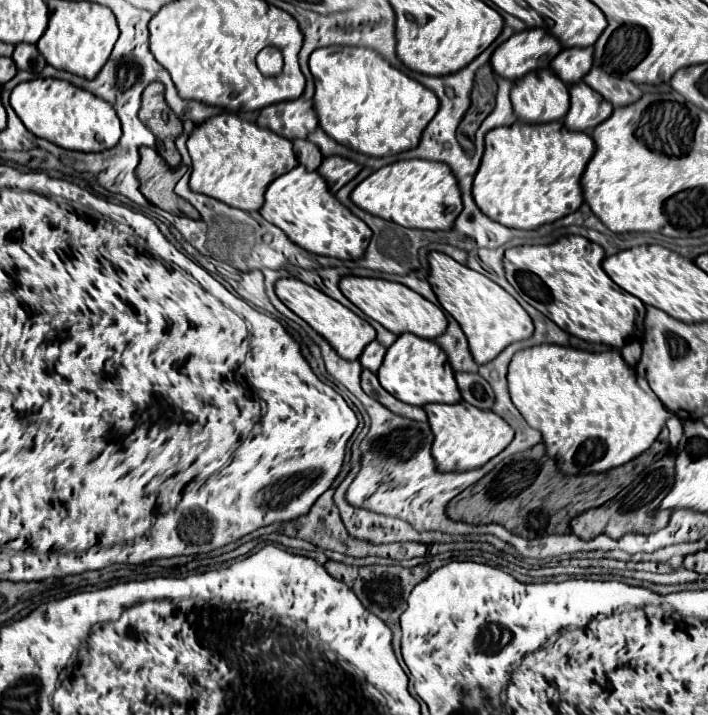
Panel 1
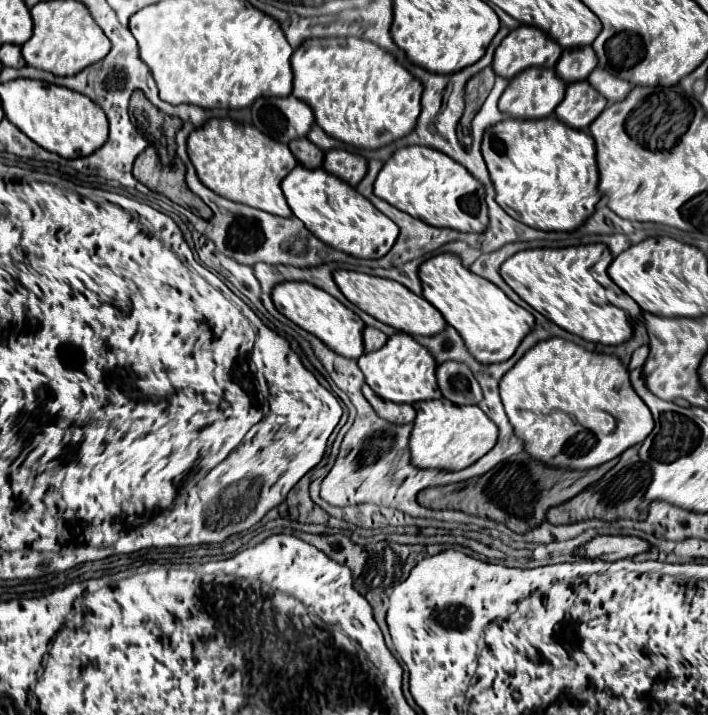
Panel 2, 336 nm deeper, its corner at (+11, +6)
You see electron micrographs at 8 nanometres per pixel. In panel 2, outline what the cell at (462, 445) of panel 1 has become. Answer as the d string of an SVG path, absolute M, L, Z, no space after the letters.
M446 398L412 404L416 410L410 436L412 464L416 468L460 470L480 460L498 440L498 428L478 406L456 406Z

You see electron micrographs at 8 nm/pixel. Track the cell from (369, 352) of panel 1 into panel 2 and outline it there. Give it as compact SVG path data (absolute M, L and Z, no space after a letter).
M364 328L364 350L366 352L382 348L386 340L388 340L388 336L382 334L380 330L376 330L376 328Z

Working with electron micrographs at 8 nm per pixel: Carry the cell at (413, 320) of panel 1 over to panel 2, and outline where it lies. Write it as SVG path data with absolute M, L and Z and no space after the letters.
M336 270L334 272L334 282L338 284L340 292L352 302L356 304L360 310L364 310L366 314L374 316L376 320L406 332L410 336L434 336L440 330L446 328L446 320L442 318L442 314L430 306L428 300L424 300L422 296L416 296L414 292L410 292L406 286L388 280L388 278L378 278L378 276L368 276L362 272L350 272L350 270Z

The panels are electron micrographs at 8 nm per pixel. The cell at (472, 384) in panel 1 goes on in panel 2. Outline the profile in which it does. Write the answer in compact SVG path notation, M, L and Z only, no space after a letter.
M444 362L436 370L442 396L454 404L478 404L482 400L480 384L466 364Z

